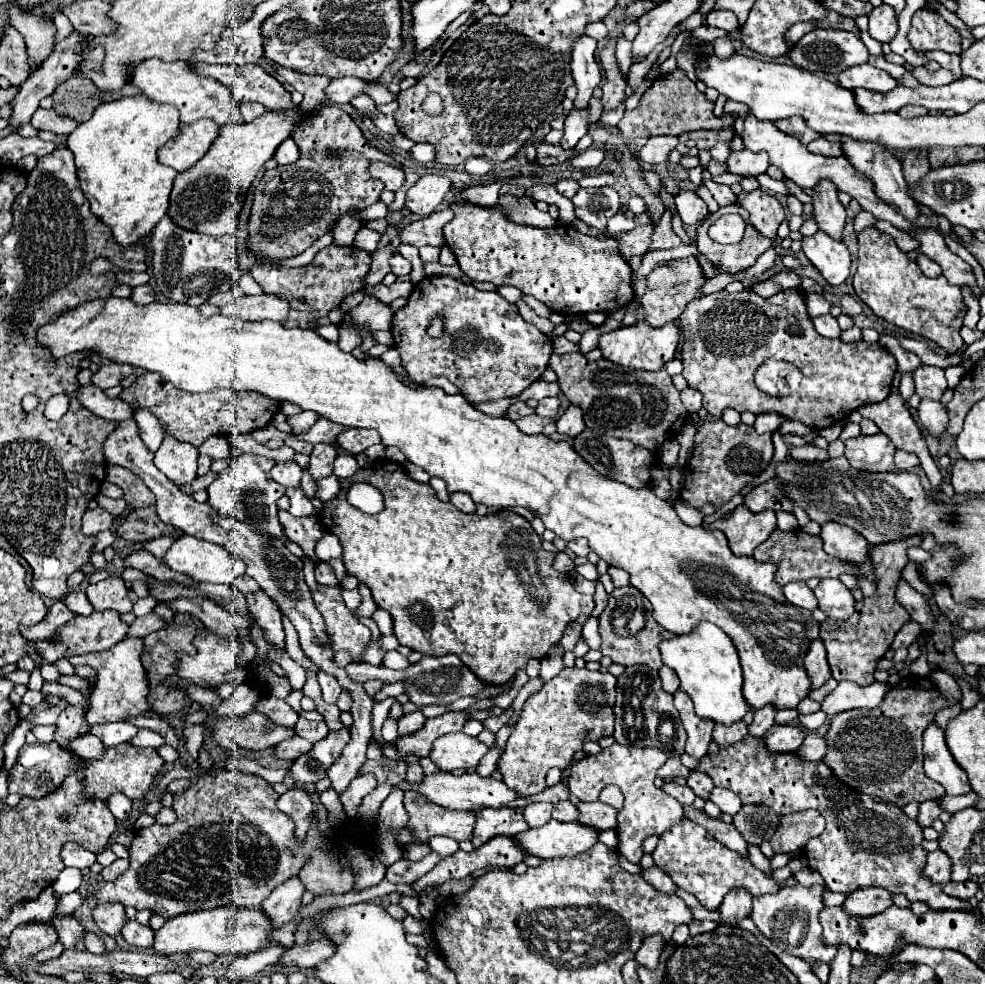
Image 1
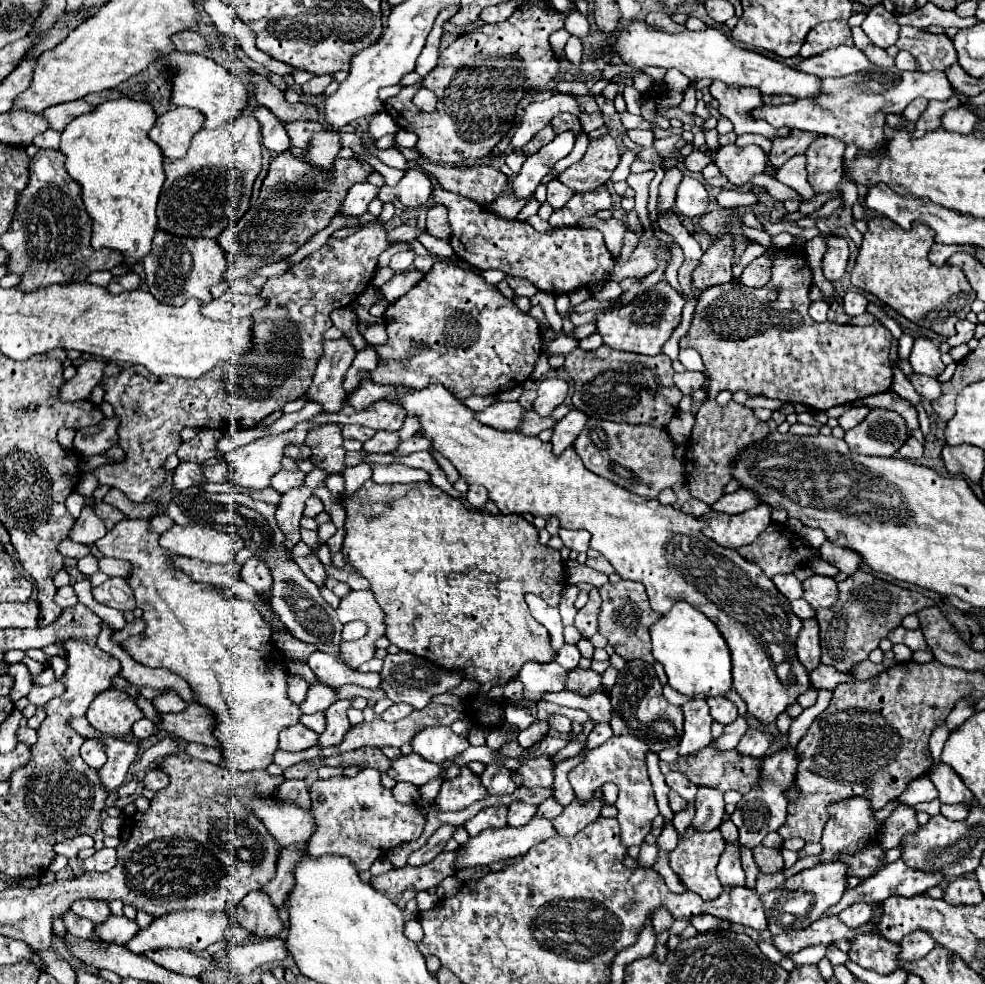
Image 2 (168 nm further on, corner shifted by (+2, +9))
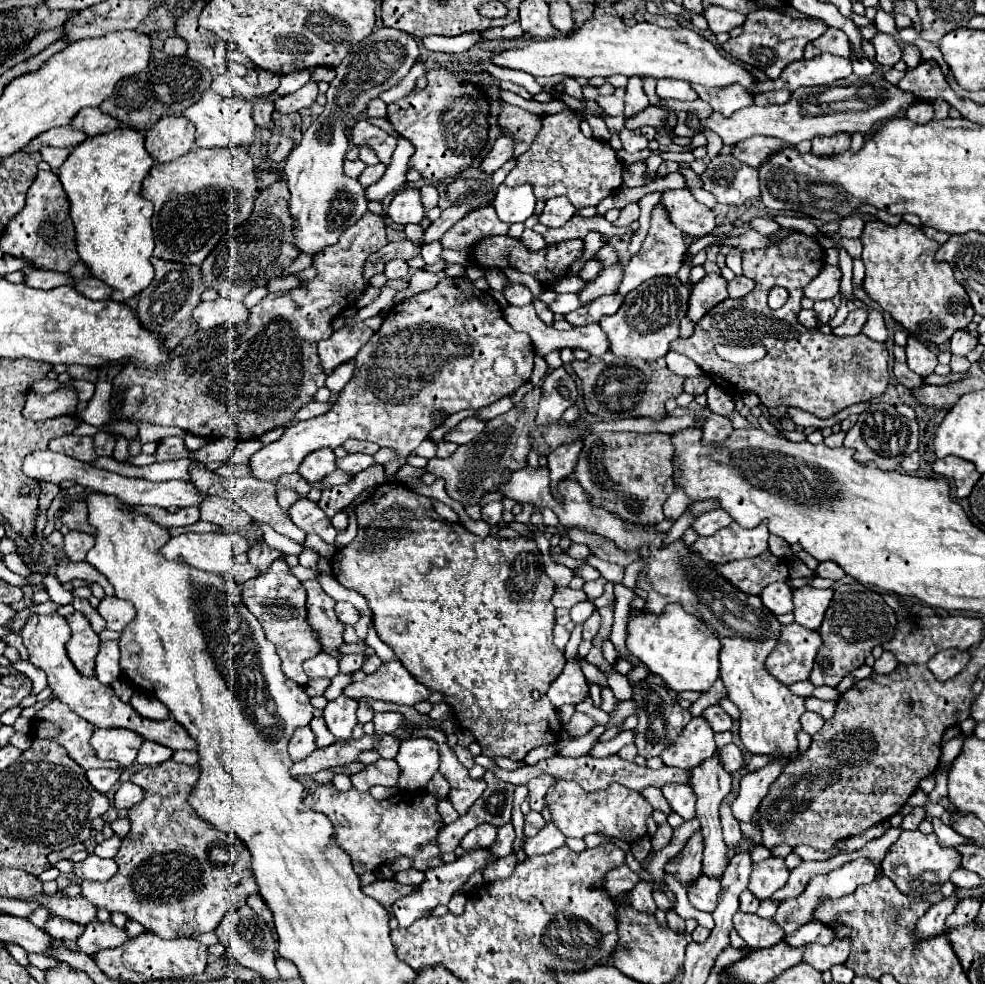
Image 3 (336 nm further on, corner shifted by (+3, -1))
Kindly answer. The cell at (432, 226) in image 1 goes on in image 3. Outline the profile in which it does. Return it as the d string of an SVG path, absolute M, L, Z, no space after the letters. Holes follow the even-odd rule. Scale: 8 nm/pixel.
M485 205L481 209L467 213L463 221L455 223L455 227L451 227L443 235L441 243L443 243L443 249L471 251L471 247L475 247L479 239L487 239L491 235L507 235L507 229L509 225L499 221L493 205Z

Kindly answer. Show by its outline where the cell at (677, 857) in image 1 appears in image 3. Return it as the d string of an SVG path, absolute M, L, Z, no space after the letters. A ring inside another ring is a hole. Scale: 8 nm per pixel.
M701 875L691 887L689 887L689 901L695 909L711 913L717 907L717 879L709 879L707 875Z

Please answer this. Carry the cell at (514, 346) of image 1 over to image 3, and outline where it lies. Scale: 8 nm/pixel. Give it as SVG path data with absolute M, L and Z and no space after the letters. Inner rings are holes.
M447 277L435 289L391 307L381 329L359 349L353 379L339 393L333 409L287 427L279 441L257 451L251 457L253 477L277 481L283 473L295 473L301 461L317 449L335 449L347 439L365 439L397 453L395 459L383 465L385 481L395 481L395 473L405 465L407 455L433 429L443 425L445 419L435 419L435 413L449 417L463 409L481 409L505 395L513 395L529 381L533 357L531 337L507 325L491 293L473 287L469 279ZM441 349L459 349L459 353L439 367Z

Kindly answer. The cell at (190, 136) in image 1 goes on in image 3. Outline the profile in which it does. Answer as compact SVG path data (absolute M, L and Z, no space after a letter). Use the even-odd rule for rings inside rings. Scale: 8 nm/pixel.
M163 117L145 133L147 153L159 161L173 161L189 153L195 143L195 125L185 117Z

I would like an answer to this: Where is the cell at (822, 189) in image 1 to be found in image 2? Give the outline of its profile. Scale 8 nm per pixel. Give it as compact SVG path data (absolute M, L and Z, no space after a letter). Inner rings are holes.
M818 137L806 151L808 157L808 183L818 193L838 191L842 181L842 155L846 145L832 137Z

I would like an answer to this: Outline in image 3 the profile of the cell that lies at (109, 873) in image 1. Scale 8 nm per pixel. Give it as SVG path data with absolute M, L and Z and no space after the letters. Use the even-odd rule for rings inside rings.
M95 853L89 855L85 861L73 865L73 875L89 881L109 881L115 873L117 873L117 863L113 859L97 857Z

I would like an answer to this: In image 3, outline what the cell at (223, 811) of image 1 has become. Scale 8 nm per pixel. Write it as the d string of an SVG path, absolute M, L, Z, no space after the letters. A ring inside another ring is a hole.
M165 761L155 767L143 767L131 775L131 783L139 785L145 791L145 797L127 813L131 831L127 833L127 837L121 839L121 847L115 855L119 871L105 883L83 881L83 897L87 897L95 907L103 907L111 913L119 911L129 919L139 921L149 933L155 933L163 939L177 939L213 931L227 913L237 911L245 905L245 899L249 895L257 893L257 885L249 869L251 853L247 851L247 847L237 837L211 829L195 815L195 811L187 803L187 795L195 787L197 779L197 767L181 765L175 761Z

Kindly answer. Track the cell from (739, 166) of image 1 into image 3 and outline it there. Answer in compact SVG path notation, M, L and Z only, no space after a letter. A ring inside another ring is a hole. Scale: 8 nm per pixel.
M733 155L713 157L701 173L701 181L703 189L713 193L723 205L743 205L747 199L759 197L757 171Z

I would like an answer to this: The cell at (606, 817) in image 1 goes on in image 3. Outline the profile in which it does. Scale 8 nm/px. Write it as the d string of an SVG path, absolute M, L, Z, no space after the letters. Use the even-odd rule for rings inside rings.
M547 823L543 831L539 831L539 835L529 837L525 841L523 849L527 855L537 855L537 853L549 853L561 845L565 845L565 835L553 823Z

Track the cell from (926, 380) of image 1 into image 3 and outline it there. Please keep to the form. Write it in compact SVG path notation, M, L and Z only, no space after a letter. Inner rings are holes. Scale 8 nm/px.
M909 337L907 345L905 345L905 353L907 353L907 365L911 371L915 371L921 377L927 377L935 371L937 367L937 355L923 345L921 341L917 341L915 337Z

